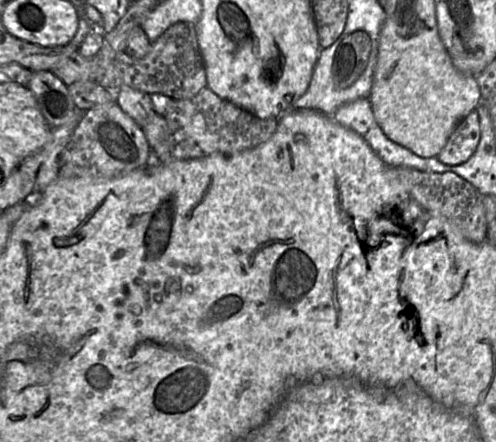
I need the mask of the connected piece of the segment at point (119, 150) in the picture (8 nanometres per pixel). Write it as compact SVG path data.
M112 102L83 112L62 150L60 177L113 179L151 163L152 150L143 129L118 105Z

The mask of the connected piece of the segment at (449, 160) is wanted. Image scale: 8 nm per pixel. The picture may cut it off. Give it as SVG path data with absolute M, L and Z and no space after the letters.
M474 109L458 123L437 158L452 166L465 163L474 154L480 138L479 115Z

